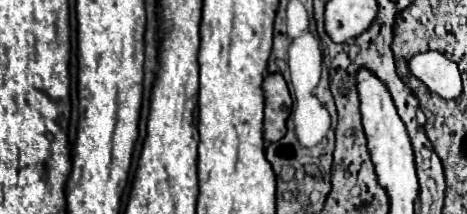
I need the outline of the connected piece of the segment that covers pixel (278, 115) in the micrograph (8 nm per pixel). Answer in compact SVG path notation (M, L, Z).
M280 73L264 77L264 139L278 141L286 133L286 119L292 111L292 97Z

